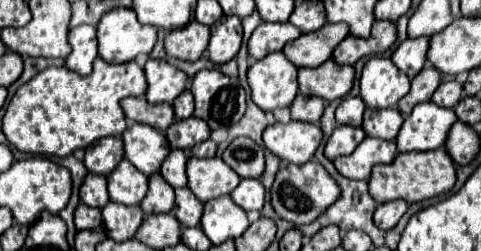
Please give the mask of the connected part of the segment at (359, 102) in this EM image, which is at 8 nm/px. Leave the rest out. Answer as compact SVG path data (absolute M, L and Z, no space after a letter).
M360 96L344 98L342 104L336 108L336 120L338 124L346 124L346 126L362 126L364 110L366 110L366 104Z

